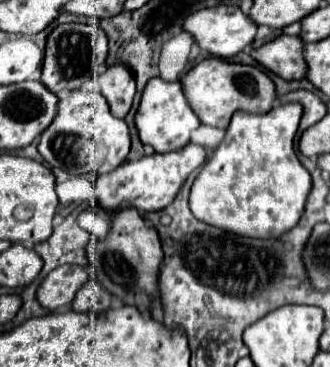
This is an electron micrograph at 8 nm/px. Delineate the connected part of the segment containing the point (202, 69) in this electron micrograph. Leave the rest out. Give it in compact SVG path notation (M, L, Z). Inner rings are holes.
M205 58L197 62L189 72L181 76L179 82L201 124L217 128L227 128L235 110L263 114L271 110L275 100L275 84L261 68L227 62L221 58Z

